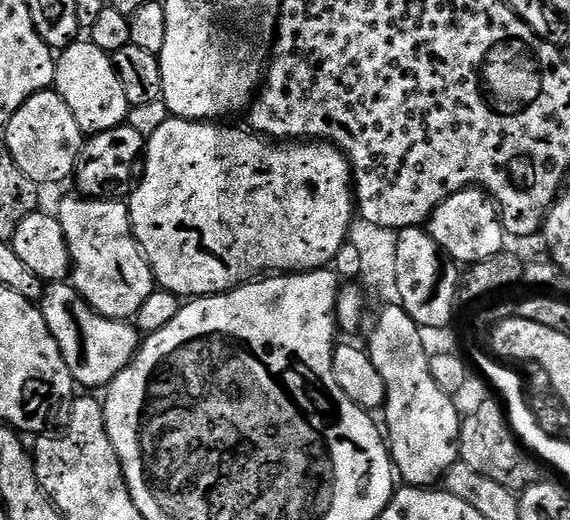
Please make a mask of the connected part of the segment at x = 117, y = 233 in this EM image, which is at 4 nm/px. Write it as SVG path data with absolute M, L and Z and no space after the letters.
M116 197L75 198L62 200L58 210L62 233L66 233L66 245L72 258L70 282L99 315L107 319L131 320L138 309L142 309L142 301L150 297L154 280L152 267L132 233L128 204Z

